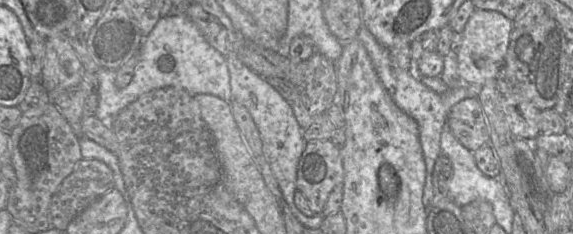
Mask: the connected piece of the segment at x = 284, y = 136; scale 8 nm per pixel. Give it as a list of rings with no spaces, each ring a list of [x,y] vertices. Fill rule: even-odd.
[[[183,16],[161,17],[153,30],[145,37],[138,54],[138,62],[130,83],[119,89],[115,85],[116,70],[102,68],[98,73],[99,103],[94,116],[101,121],[112,120],[127,105],[142,95],[165,87],[176,87],[191,95],[209,94],[217,96],[226,102],[236,101],[243,105],[252,116],[262,140],[262,151],[287,204],[301,212],[294,203],[294,194],[297,191],[297,165],[305,149],[307,141],[303,138],[303,129],[298,124],[291,104],[282,95],[269,85],[262,76],[249,69],[235,56],[223,56],[214,49],[205,39],[197,25]]]

